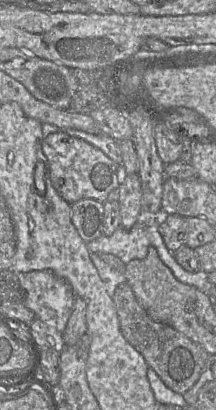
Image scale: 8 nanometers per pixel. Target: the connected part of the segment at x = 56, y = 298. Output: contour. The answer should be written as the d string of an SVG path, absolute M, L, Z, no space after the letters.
M49 270L20 272L17 276L26 290L25 307L63 333L75 302L71 285Z

